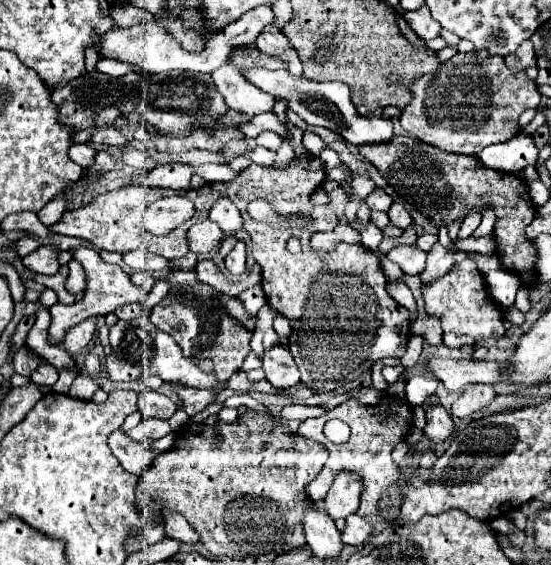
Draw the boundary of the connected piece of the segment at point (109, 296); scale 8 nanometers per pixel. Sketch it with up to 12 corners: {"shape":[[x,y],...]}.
{"shape":[[91,247],[73,255],[85,269],[85,297],[53,305],[49,343],[87,317],[141,303],[145,293]]}

